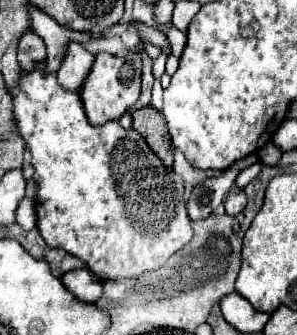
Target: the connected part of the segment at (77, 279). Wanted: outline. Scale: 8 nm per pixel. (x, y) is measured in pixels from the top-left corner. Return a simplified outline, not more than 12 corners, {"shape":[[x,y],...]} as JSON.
{"shape":[[70,270],[64,286],[82,302],[96,302],[102,286],[90,272]]}

